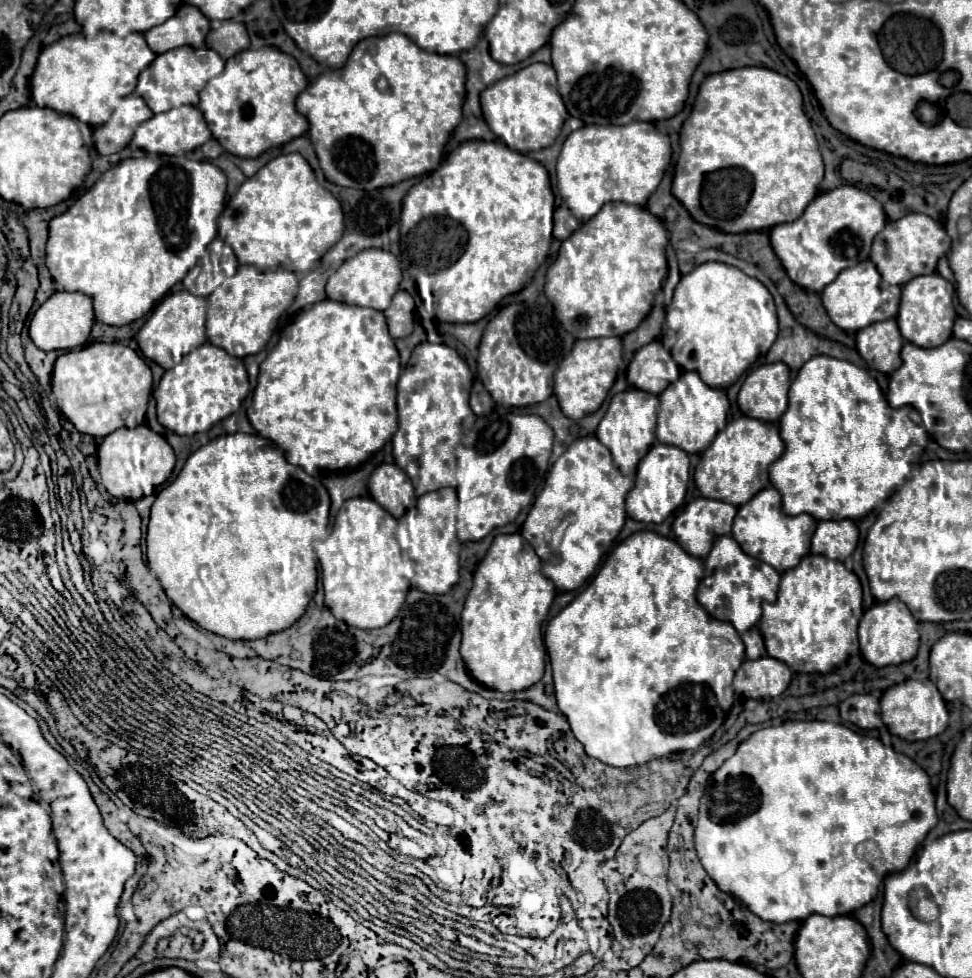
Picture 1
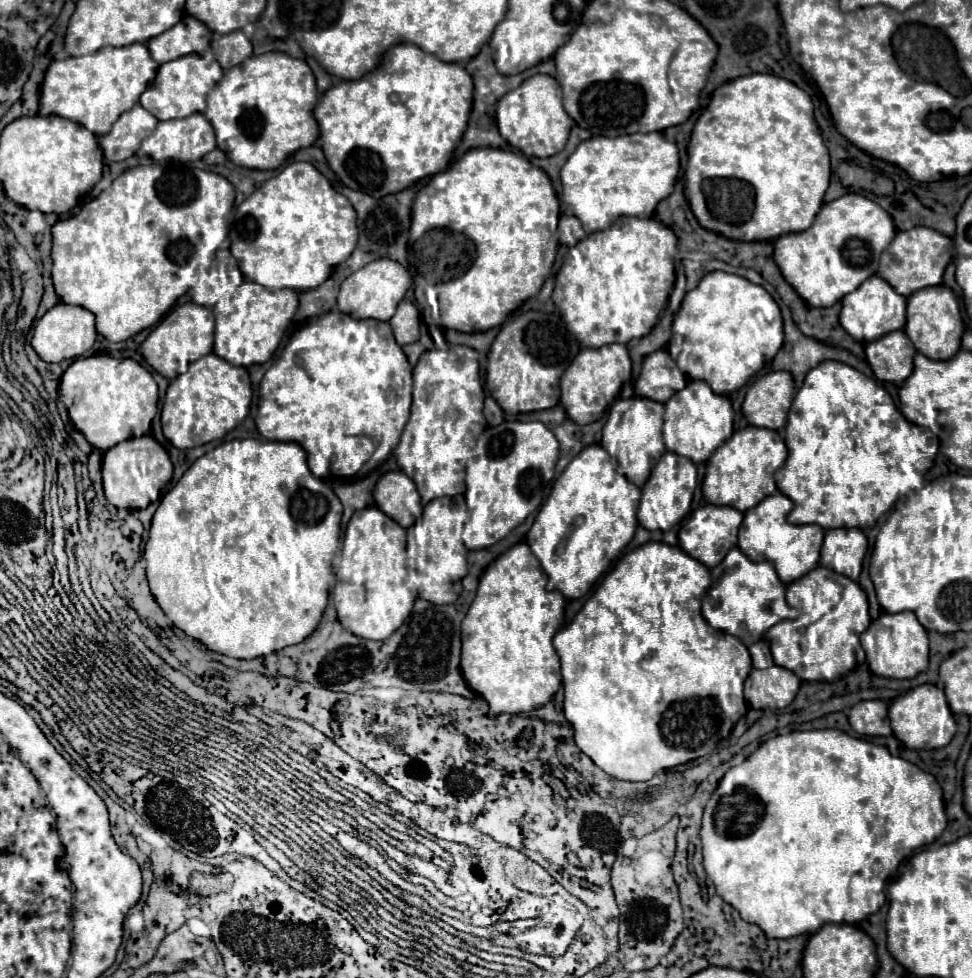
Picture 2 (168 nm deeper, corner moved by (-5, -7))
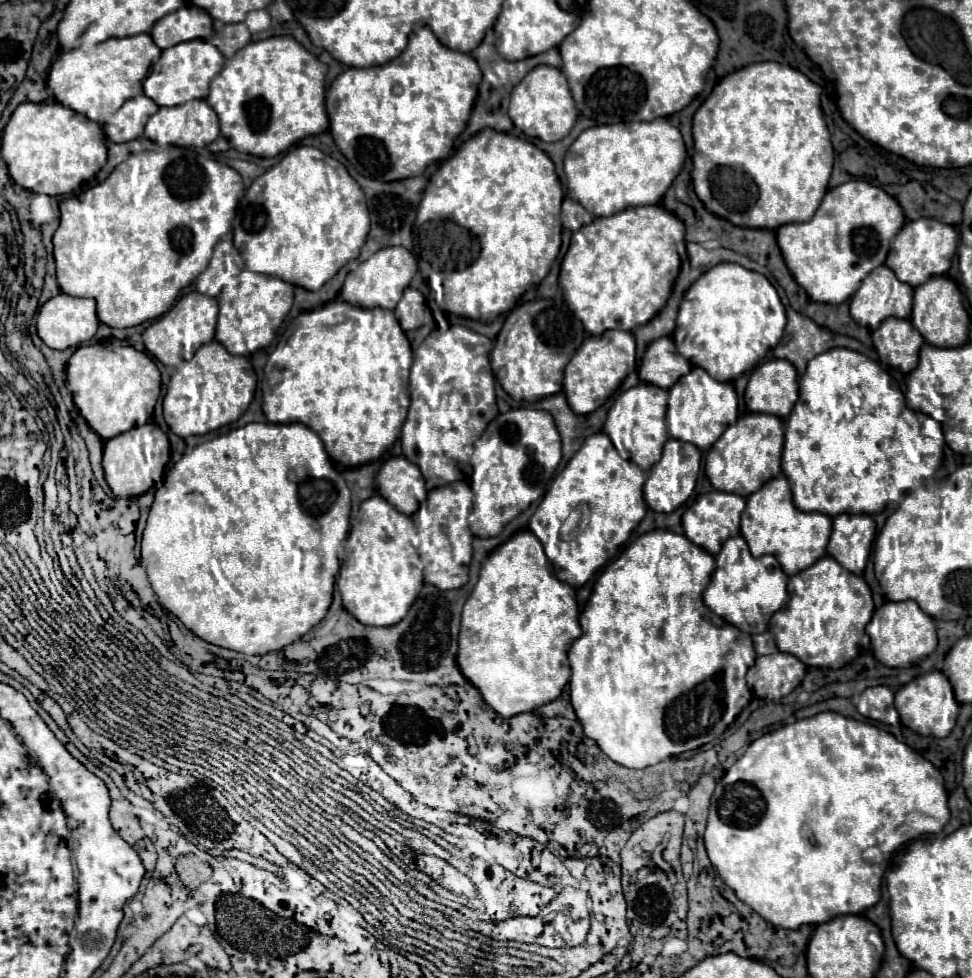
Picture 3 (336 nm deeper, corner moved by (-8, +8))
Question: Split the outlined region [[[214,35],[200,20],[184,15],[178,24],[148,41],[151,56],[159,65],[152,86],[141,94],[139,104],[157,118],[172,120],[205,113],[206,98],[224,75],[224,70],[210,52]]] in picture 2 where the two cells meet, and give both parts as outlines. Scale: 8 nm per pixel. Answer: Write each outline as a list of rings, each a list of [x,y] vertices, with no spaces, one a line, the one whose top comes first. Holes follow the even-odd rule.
[[[184,15],[178,24],[148,41],[147,46],[157,64],[165,64],[181,56],[208,53],[214,35],[200,20]]]
[[[214,53],[189,54],[170,62],[159,65],[152,86],[141,94],[139,104],[157,118],[157,120],[172,120],[185,118],[191,114],[205,113],[206,98],[212,88],[223,77],[224,70],[214,57]]]

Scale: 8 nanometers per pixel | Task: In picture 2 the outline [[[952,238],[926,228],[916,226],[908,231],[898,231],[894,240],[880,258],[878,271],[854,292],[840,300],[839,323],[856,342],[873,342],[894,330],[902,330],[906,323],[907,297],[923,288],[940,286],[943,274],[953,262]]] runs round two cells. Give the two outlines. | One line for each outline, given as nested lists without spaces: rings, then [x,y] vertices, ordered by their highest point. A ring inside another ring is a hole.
[[[916,226],[908,231],[897,232],[892,243],[881,255],[876,274],[887,281],[893,287],[894,292],[909,297],[923,288],[940,286],[943,274],[949,263],[953,262],[954,255],[952,238],[932,228]]]
[[[879,275],[868,278],[854,292],[840,300],[839,323],[856,342],[873,342],[894,330],[902,330],[906,323],[907,297],[894,292],[893,287]]]

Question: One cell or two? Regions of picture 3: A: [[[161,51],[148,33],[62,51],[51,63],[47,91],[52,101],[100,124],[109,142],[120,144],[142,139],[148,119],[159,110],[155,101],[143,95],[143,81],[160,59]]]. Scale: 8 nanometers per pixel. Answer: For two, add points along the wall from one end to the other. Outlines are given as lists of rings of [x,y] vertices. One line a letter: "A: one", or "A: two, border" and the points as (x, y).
A: two, border (142, 94), (128, 98), (115, 111), (111, 120), (102, 126)

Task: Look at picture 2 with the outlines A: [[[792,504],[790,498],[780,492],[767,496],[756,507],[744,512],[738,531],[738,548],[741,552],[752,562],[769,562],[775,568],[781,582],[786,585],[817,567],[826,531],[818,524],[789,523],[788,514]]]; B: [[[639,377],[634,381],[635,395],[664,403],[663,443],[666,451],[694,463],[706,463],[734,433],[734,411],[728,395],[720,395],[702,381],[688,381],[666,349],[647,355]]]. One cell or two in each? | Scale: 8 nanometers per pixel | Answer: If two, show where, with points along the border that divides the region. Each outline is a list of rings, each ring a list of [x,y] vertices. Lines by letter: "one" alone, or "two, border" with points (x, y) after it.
A: one
B: two, border (688, 381), (676, 391), (664, 403)

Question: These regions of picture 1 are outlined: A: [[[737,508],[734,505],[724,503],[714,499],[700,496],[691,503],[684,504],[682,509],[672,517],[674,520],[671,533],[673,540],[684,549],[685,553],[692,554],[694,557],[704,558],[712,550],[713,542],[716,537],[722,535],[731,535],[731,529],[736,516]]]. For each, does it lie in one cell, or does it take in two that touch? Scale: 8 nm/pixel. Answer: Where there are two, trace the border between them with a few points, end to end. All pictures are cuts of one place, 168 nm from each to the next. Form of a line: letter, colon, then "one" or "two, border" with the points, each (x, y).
A: one

